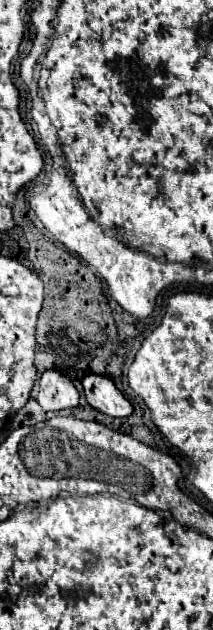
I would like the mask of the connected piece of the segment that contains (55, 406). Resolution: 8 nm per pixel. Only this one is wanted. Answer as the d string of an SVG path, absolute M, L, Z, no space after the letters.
M46 371L40 379L36 401L44 411L64 411L78 405L78 391L68 377L58 371Z

